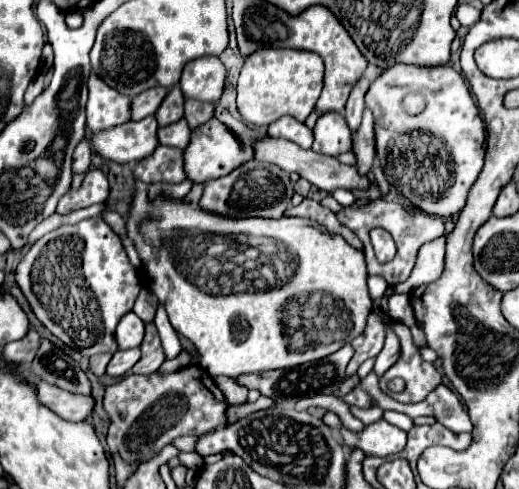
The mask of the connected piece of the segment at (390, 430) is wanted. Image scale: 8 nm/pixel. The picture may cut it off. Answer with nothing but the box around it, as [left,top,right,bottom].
[321,412,407,458]

